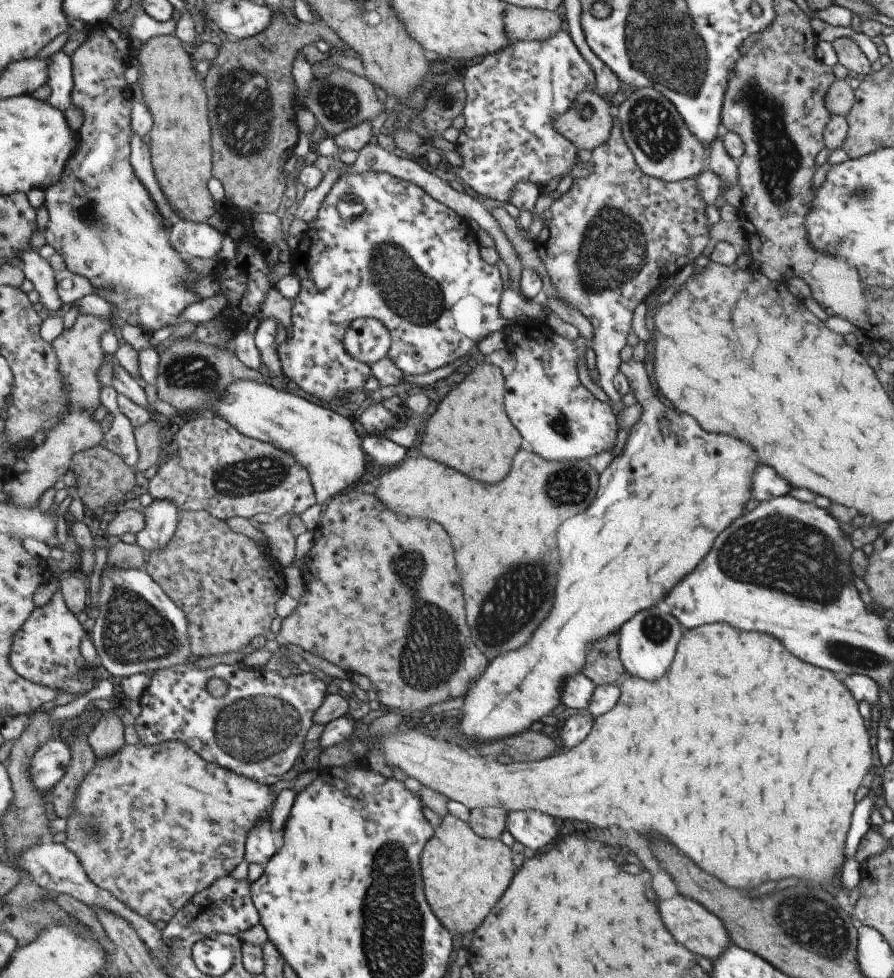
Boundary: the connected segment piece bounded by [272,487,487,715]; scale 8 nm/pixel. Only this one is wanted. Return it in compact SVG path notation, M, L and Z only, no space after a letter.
M353 487L334 495L324 509L314 534L313 545L309 552L303 556L300 566L303 586L306 587L306 590L303 590L303 596L297 600L297 606L293 611L285 618L277 620L274 626L272 637L278 646L293 644L299 646L301 650L307 650L307 652L312 652L328 660L341 670L362 674L368 678L371 689L377 696L376 700L379 700L387 708L400 710L402 715L415 711L421 712L431 705L461 697L467 688L467 682L471 678L475 678L475 672L477 674L483 672L487 660L477 652L477 648L469 640L469 628L465 624L465 610L463 610L463 595L461 588L459 588L459 575L455 564L453 564L451 544L449 544L449 536L445 534L445 530L433 520L395 516L391 510L383 508L383 504L379 504L379 500L373 494L365 494L360 489L356 490Z

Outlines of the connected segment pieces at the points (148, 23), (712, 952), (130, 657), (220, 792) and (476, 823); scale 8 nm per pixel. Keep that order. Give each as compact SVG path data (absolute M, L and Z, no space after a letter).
M115 11L108 15L105 23L111 25L113 29L126 36L129 40L139 40L142 44L149 38L158 35L174 35L176 28L176 24L172 19L165 23L159 23L143 12L135 14L129 27L121 25L123 22L119 21L119 14Z
M673 896L671 900L661 900L657 908L659 908L659 914L661 914L665 928L675 938L675 942L683 944L693 954L699 954L699 956L713 961L732 945L719 916L716 917L705 910L698 902L691 902L683 896Z
M104 568L100 573L101 586L98 592L99 597L97 598L97 610L91 615L90 619L90 636L89 639L95 654L97 656L97 664L104 668L105 671L109 672L111 676L119 676L119 678L129 678L131 674L139 674L140 672L147 672L156 670L167 670L171 666L177 666L177 664L183 664L188 660L192 660L190 646L188 640L185 638L187 634L187 618L181 608L177 608L177 605L166 596L166 594L157 586L157 583L144 571L144 569L130 569L126 568Z
M167 740L167 742L153 744L153 746L146 746L141 743L124 743L111 756L95 757L95 766L85 774L85 778L77 786L77 792L75 792L75 798L73 798L73 812L65 818L66 828L64 832L66 838L63 841L63 846L67 850L71 850L71 854L75 854L75 858L79 860L79 866L83 868L87 880L97 886L99 890L104 890L107 894L114 896L115 900L123 902L126 907L131 907L133 912L152 923L156 920L167 922L179 910L179 907L182 907L196 892L201 892L203 888L211 886L211 883L215 882L217 878L229 875L233 868L244 859L244 844L247 834L261 820L269 818L273 803L277 798L277 794L274 794L270 787L258 784L255 780L237 776L235 772L229 772L229 770L221 768L217 764L211 764L203 760L179 740Z
M497 807L471 809L467 826L481 838L499 839L500 834L505 831L506 814L506 811Z

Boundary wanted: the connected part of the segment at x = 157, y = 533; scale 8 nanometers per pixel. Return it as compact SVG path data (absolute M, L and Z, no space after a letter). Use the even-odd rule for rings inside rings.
M154 500L143 510L145 524L135 535L135 542L146 554L159 552L171 542L178 521L178 512L171 500Z

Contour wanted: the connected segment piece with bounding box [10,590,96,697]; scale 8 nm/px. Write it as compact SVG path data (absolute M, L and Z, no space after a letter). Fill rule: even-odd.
M57 590L51 600L34 610L34 614L22 626L22 630L15 636L11 648L11 666L27 680L53 688L57 694L75 694L76 697L85 694L93 688L95 677L93 670L85 668L85 660L79 654L79 642L85 636L81 624L77 622L75 614L66 607L62 599L62 592Z

